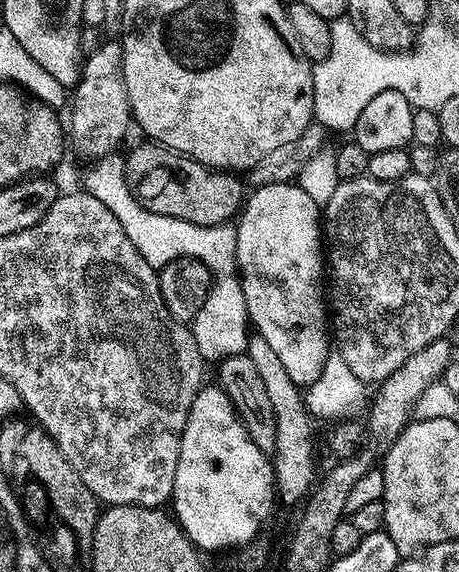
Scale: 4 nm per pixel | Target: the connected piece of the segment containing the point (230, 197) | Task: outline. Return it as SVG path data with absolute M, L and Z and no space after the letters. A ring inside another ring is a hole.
M145 140L142 143L130 152L124 163L129 190L143 208L159 216L171 216L175 220L187 220L200 226L228 223L240 211L243 193L232 173L204 166L186 154L177 154L155 142Z

